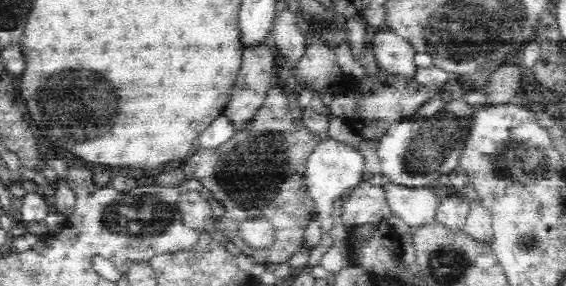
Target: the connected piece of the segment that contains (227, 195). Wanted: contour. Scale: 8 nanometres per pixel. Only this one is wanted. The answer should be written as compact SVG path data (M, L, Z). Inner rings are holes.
M270 87L267 97L258 109L252 122L236 131L228 142L225 142L216 150L197 150L186 158L184 172L186 178L199 180L204 188L211 190L213 195L223 204L223 214L218 217L215 229L226 232L229 240L240 249L240 252L250 256L253 262L261 265L276 265L288 262L291 256L303 247L303 236L308 223L314 218L314 205L307 190L302 188L304 180L304 164L315 144L320 142L316 132L310 131L304 125L296 126L292 112L290 112L290 100L288 90ZM254 218L264 218L270 221L274 236L270 246L254 248L240 236L239 226L242 222L251 221Z

